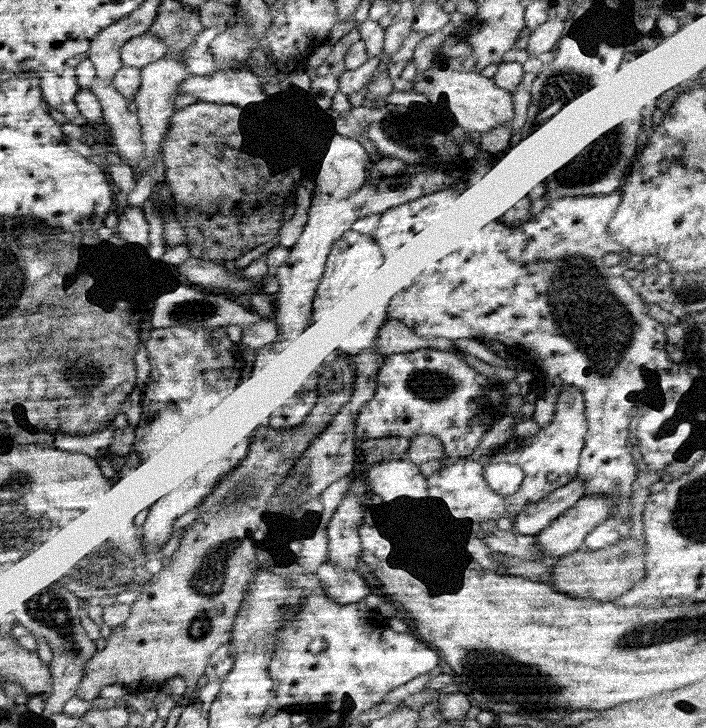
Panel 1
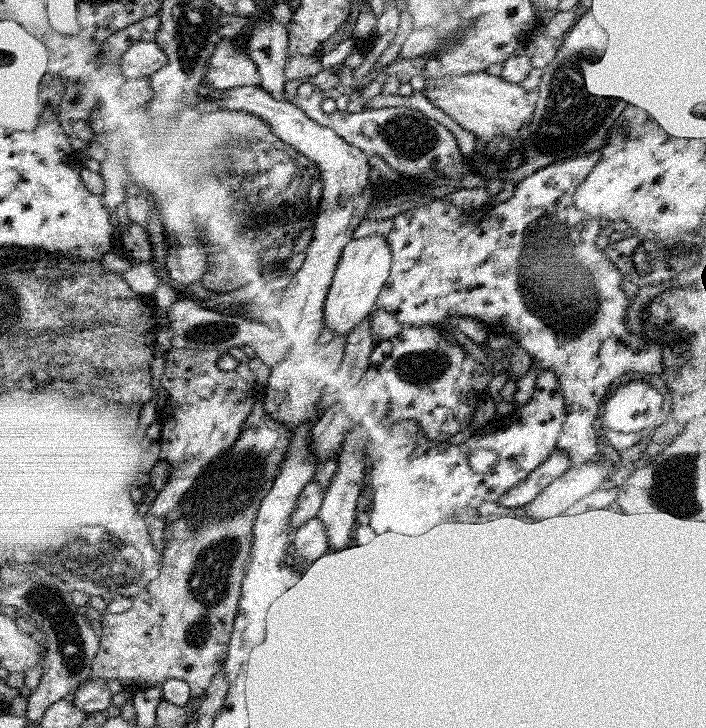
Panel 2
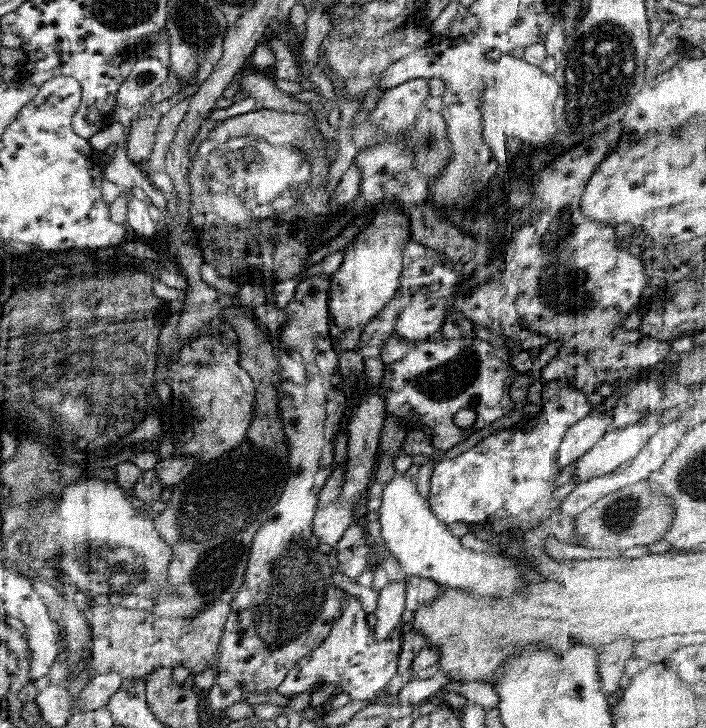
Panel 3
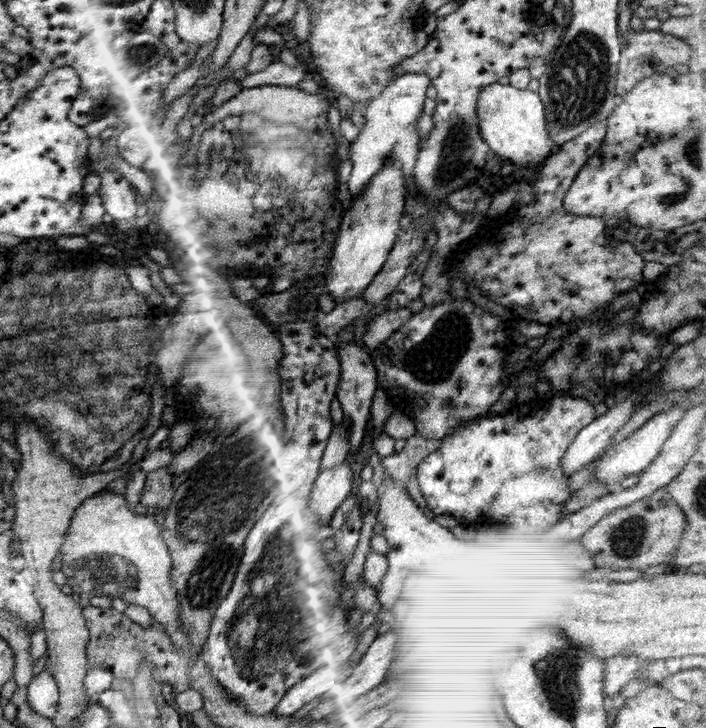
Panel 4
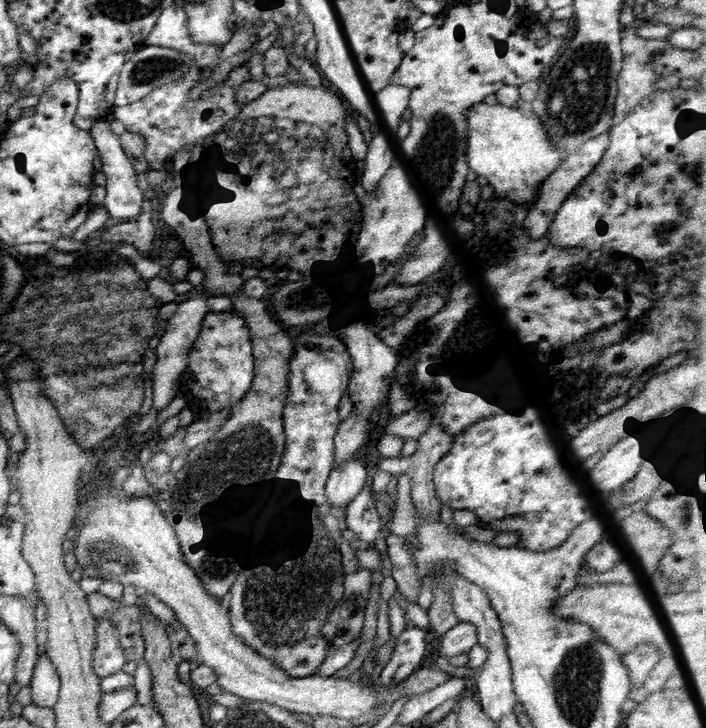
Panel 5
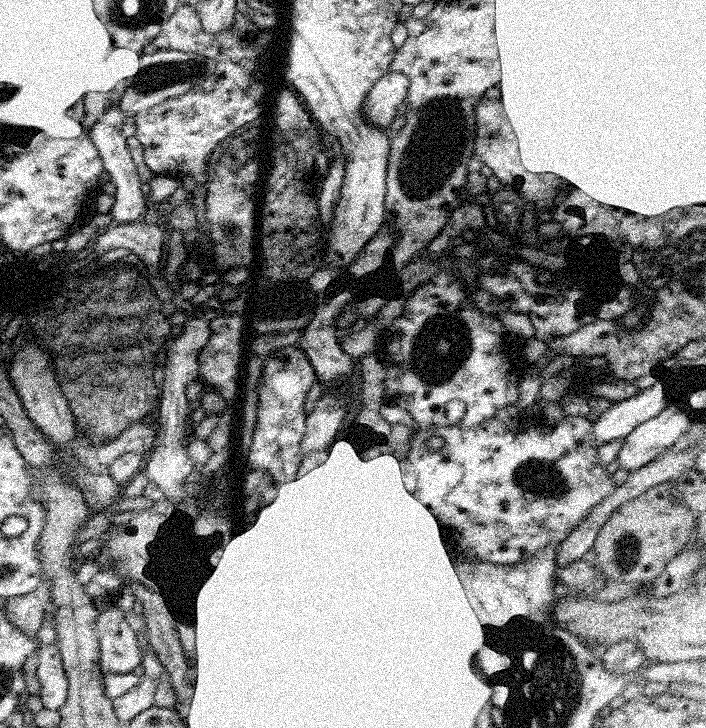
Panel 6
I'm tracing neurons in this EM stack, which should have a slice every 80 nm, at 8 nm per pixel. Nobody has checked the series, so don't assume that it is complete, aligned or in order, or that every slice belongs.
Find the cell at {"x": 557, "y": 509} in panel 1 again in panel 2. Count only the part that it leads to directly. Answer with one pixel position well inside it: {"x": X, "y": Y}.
{"x": 555, "y": 466}

